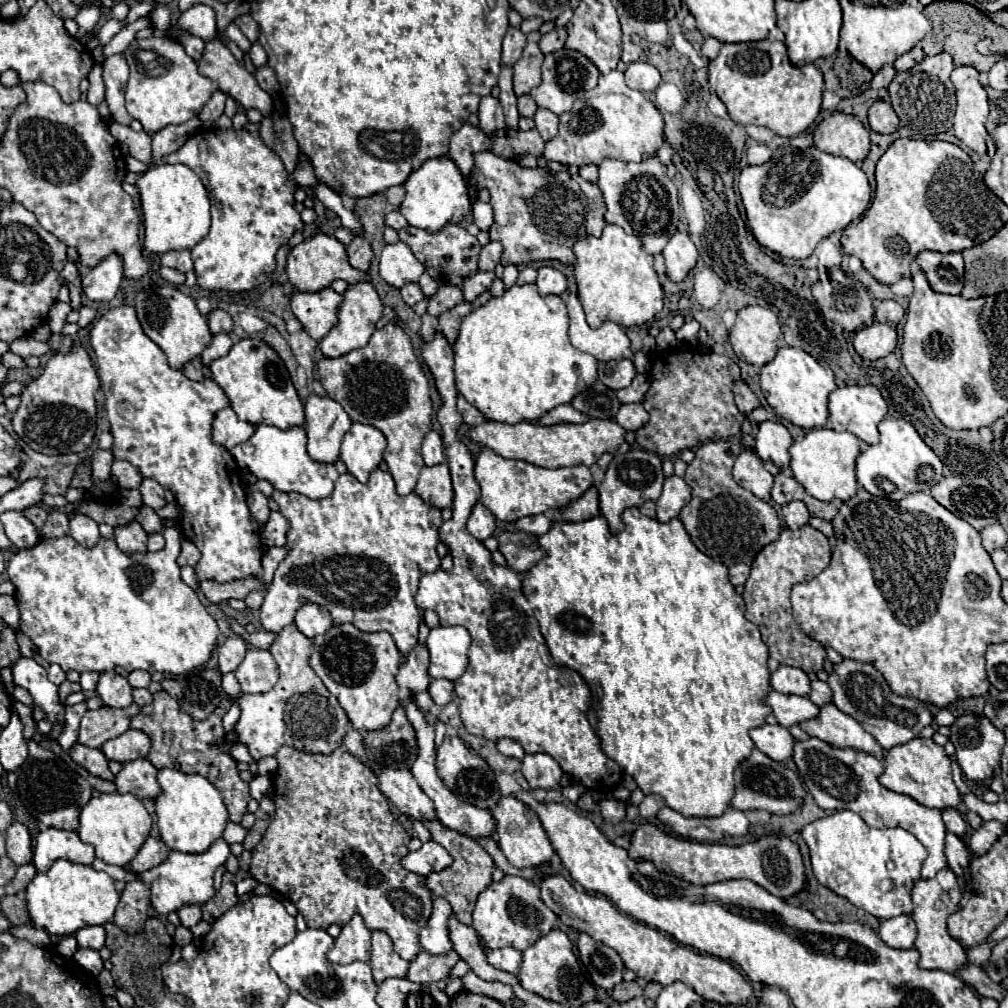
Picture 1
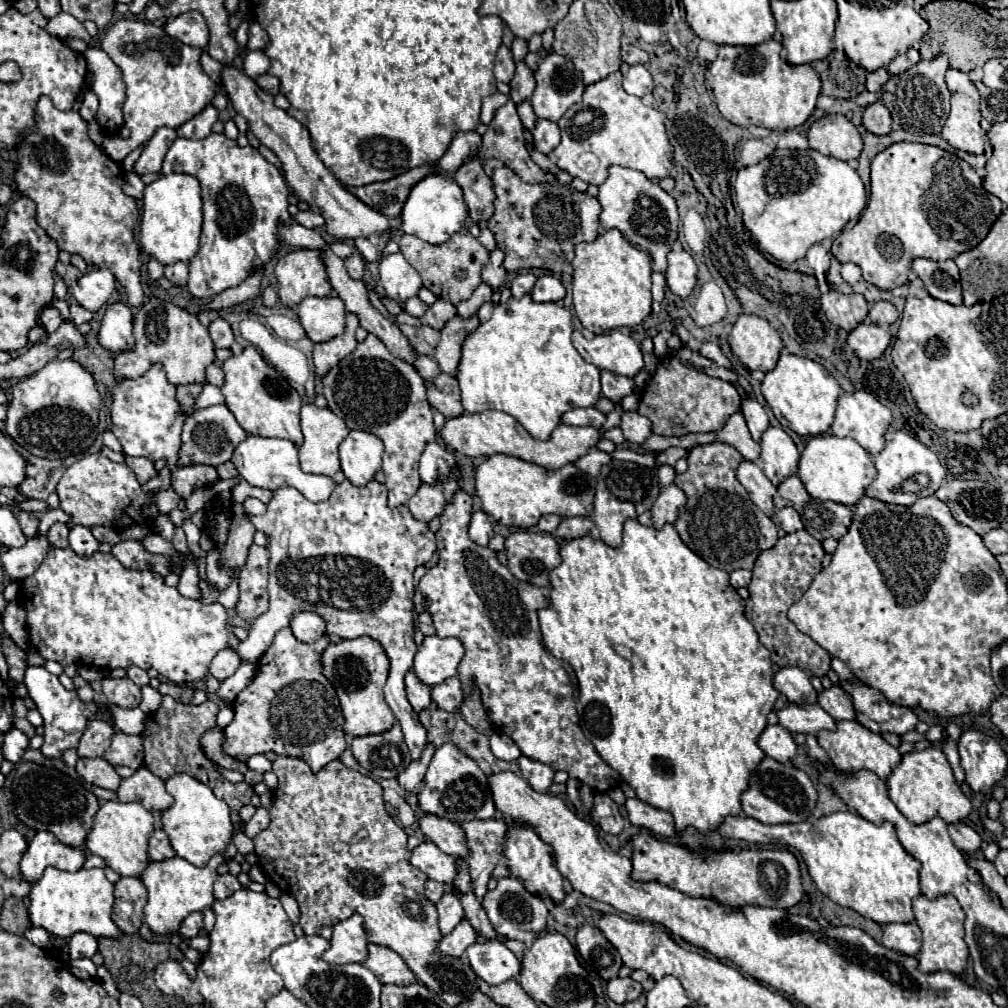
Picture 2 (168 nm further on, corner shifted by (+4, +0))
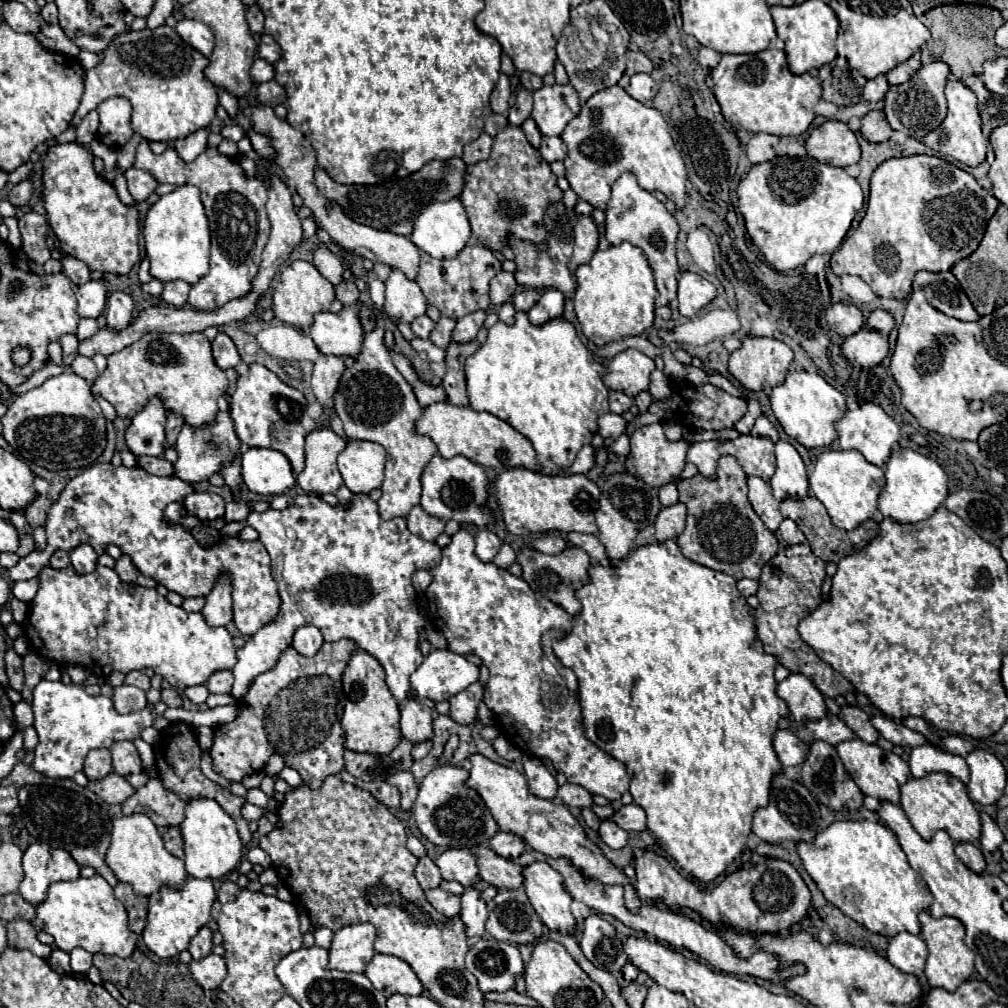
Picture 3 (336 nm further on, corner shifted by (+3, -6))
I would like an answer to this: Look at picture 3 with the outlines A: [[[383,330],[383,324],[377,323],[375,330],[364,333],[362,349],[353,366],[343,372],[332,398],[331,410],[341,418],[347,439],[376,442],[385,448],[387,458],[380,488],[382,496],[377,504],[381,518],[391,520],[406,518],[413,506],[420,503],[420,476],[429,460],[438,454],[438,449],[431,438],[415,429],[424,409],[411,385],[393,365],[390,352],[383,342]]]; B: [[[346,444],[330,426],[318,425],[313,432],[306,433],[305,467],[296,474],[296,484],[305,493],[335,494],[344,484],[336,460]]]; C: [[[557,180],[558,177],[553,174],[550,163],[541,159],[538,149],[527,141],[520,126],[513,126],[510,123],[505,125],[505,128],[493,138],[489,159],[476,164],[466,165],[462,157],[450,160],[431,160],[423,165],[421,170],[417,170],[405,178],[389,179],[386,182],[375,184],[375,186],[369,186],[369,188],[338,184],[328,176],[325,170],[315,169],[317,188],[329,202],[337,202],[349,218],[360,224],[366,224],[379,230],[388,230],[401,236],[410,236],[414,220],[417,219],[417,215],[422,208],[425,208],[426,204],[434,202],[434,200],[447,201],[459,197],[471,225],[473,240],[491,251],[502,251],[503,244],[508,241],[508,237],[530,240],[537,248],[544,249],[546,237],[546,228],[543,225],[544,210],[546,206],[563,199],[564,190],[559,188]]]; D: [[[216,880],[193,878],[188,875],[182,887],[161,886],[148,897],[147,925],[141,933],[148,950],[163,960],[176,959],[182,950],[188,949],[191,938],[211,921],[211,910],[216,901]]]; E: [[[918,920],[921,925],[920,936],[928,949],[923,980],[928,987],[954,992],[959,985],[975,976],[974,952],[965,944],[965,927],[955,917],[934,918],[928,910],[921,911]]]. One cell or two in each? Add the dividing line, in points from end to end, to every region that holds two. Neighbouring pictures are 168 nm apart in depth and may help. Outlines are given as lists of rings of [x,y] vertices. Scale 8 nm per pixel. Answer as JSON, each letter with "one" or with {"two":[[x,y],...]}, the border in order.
{"A":"one","B":"one","C":{"two":[[466,165],[463,181],[459,196]]},"D":"one","E":"one"}

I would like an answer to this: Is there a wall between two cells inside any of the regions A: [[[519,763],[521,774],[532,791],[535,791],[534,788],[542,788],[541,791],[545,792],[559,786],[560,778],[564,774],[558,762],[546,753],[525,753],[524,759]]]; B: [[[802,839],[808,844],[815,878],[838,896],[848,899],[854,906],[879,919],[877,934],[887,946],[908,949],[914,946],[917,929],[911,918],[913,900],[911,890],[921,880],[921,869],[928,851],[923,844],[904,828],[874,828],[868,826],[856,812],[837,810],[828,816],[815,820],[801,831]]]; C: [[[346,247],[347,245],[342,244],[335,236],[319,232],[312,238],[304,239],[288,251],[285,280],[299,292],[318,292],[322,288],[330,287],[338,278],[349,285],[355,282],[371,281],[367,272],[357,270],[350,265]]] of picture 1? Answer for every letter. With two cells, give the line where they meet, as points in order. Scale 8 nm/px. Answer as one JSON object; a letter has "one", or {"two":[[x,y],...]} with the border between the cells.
{"A":"one","B":{"two":[[910,915],[902,914],[879,920]]},"C":"one"}

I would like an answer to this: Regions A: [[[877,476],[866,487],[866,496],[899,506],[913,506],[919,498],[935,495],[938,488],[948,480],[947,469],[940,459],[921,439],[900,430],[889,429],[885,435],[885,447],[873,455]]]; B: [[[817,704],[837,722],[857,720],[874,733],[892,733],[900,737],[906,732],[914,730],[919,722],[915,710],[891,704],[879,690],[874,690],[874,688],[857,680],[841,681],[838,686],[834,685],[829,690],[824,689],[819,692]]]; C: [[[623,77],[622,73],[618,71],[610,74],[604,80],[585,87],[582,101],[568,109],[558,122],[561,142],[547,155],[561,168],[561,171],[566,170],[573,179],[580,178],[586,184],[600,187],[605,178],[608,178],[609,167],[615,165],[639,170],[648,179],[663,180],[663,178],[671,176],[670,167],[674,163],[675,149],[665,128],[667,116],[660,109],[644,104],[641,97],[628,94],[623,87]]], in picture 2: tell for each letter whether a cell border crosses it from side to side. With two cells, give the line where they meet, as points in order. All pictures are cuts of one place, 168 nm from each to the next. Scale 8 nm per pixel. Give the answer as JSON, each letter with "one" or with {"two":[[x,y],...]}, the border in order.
{"A":"one","B":{"two":[[838,685],[851,698],[852,707],[855,710],[857,719]]},"C":"one"}

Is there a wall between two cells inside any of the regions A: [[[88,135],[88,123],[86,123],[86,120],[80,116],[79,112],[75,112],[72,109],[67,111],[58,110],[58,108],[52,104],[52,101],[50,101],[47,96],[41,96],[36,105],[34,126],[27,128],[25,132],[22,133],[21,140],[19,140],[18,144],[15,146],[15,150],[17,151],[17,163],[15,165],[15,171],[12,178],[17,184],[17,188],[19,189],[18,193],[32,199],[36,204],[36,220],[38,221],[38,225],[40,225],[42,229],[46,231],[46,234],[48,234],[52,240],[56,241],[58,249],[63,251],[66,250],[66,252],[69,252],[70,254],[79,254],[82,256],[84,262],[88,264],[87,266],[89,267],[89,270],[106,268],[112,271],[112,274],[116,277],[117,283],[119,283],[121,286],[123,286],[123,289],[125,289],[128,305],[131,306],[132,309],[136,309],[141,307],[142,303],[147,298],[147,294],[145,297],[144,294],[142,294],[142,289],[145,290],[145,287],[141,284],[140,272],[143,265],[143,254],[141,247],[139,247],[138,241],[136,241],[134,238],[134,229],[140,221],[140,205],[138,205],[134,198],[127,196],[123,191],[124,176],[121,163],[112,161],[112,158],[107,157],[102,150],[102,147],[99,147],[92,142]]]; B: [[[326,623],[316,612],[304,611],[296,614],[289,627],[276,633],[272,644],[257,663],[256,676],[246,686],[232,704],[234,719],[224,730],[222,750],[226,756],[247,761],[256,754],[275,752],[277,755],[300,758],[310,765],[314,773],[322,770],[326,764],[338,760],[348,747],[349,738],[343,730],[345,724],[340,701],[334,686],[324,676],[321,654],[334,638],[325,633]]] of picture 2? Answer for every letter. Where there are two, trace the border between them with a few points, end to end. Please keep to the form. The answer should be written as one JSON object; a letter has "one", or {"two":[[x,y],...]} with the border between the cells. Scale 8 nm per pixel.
{"A":"one","B":{"two":[[289,626],[291,633],[305,642],[314,641],[324,632]]}}

